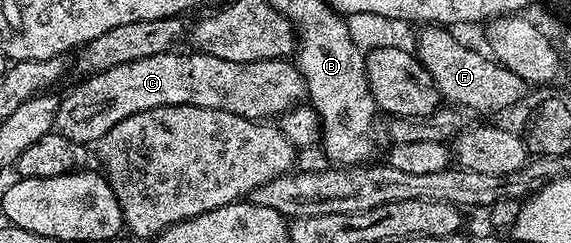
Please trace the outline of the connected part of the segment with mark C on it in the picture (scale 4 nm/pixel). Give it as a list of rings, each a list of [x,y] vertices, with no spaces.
[[[200,50],[181,51],[155,54],[155,58],[139,58],[139,62],[123,62],[123,66],[111,66],[111,70],[103,70],[94,76],[84,77],[78,88],[73,88],[66,96],[60,97],[56,131],[62,136],[71,138],[71,142],[93,146],[103,138],[103,134],[107,134],[107,130],[111,130],[111,126],[123,122],[123,118],[131,118],[131,114],[139,114],[143,110],[155,110],[159,106],[184,104],[203,106],[215,110],[227,110],[248,120],[265,122],[270,118],[281,117],[287,110],[297,107],[306,99],[305,79],[292,59],[227,62],[223,58],[215,58]]]

